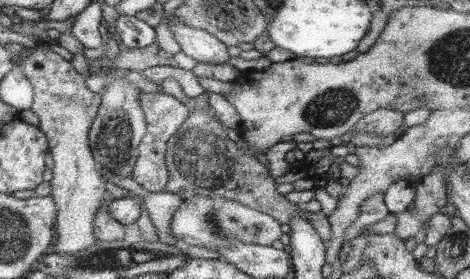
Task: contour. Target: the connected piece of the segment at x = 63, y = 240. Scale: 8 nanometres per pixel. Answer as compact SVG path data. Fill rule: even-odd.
M47 47L33 49L19 63L19 69L33 85L35 95L31 111L39 119L39 131L51 141L49 145L53 157L53 181L49 199L57 205L55 213L59 215L59 219L55 219L57 241L51 251L61 257L71 257L97 243L97 237L93 233L93 221L103 197L107 195L105 183L95 171L93 155L85 145L87 129L93 123L99 107L99 95L85 89L83 75L73 71L69 61L51 53Z

